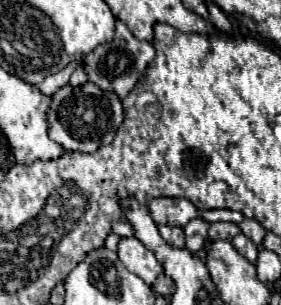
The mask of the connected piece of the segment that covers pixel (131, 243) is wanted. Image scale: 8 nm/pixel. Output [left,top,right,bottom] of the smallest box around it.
[118,237,162,285]

